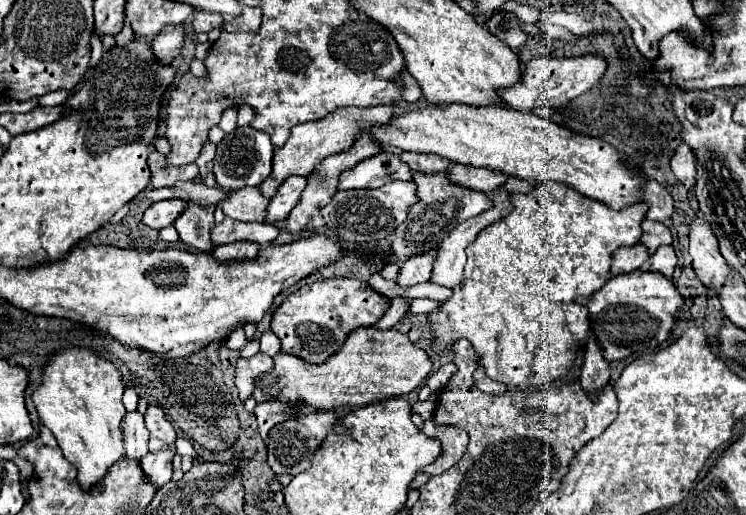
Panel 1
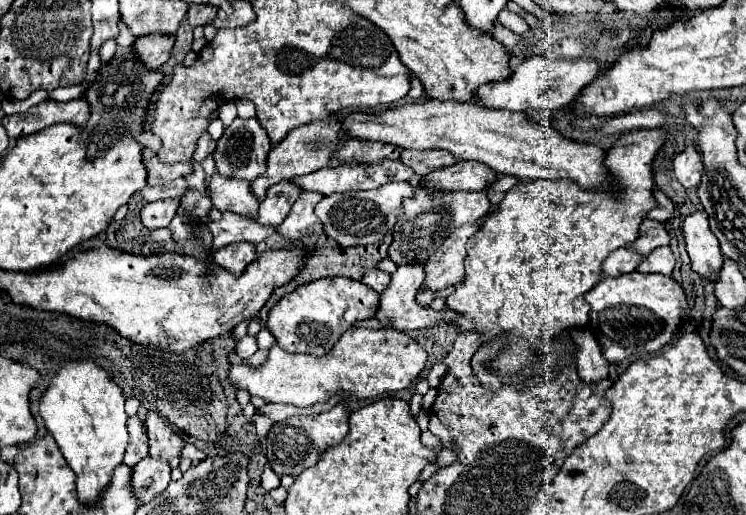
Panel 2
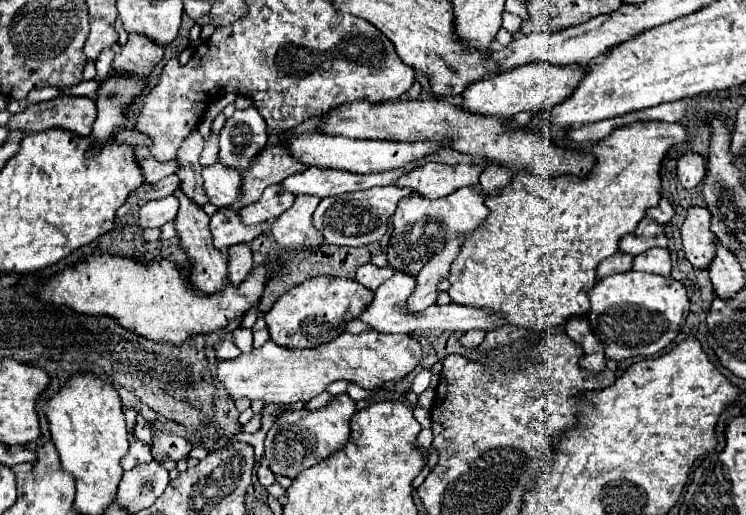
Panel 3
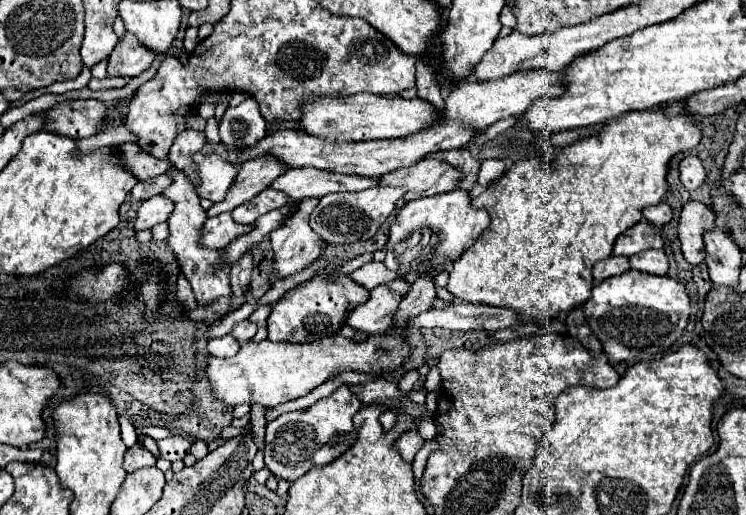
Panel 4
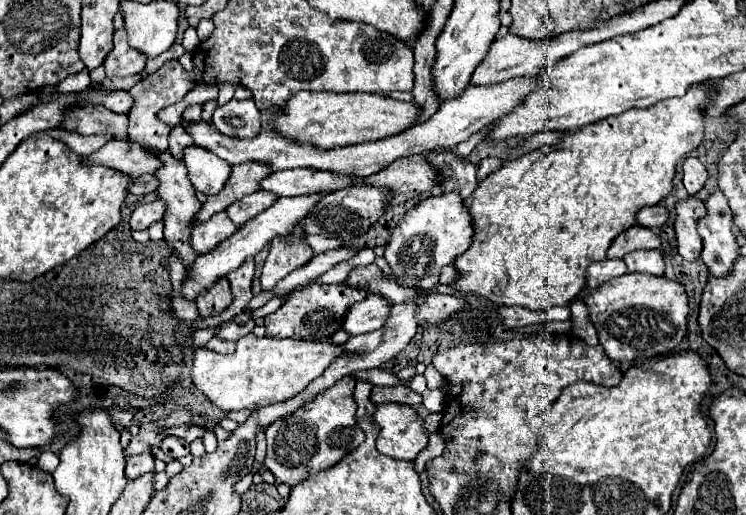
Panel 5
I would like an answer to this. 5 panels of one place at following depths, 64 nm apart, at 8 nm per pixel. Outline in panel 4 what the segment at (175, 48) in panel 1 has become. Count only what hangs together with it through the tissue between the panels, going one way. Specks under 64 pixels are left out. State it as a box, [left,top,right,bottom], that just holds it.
[108,32,156,78]

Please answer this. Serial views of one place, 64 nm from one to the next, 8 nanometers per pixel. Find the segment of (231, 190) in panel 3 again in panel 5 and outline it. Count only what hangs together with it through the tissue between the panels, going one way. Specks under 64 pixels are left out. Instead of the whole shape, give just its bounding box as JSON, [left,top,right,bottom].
[184,146,230,194]

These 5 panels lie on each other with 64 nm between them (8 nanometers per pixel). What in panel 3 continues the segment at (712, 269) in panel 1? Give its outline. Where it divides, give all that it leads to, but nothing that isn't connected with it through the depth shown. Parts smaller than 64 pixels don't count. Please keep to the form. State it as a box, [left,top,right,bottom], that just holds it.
[680,206,714,268]

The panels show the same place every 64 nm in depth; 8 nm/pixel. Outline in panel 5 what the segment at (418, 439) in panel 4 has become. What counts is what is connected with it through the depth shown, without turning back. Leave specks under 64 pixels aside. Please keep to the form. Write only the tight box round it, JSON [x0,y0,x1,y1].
[372,402,428,460]

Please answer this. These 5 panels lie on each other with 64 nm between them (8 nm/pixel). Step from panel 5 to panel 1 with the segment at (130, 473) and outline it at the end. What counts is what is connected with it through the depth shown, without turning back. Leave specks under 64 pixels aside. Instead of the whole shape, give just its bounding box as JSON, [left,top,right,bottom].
[122,412,148,458]

